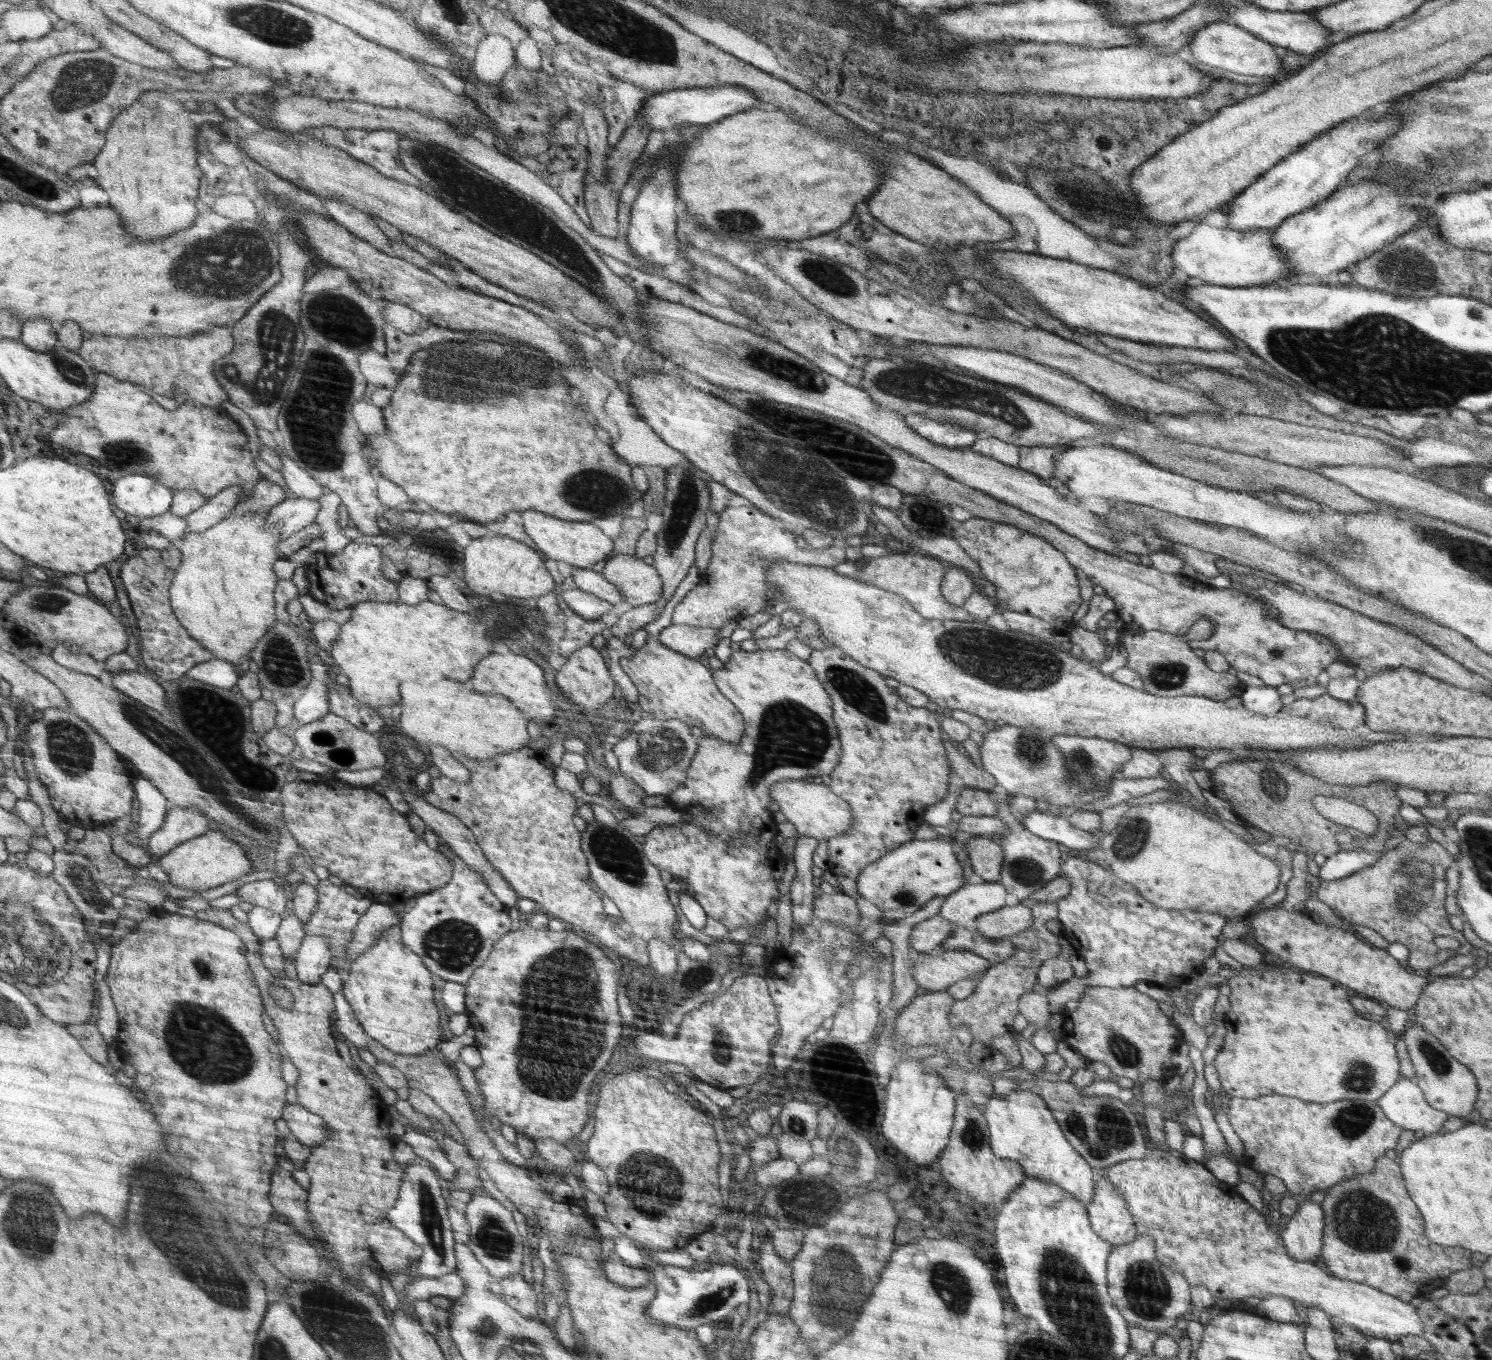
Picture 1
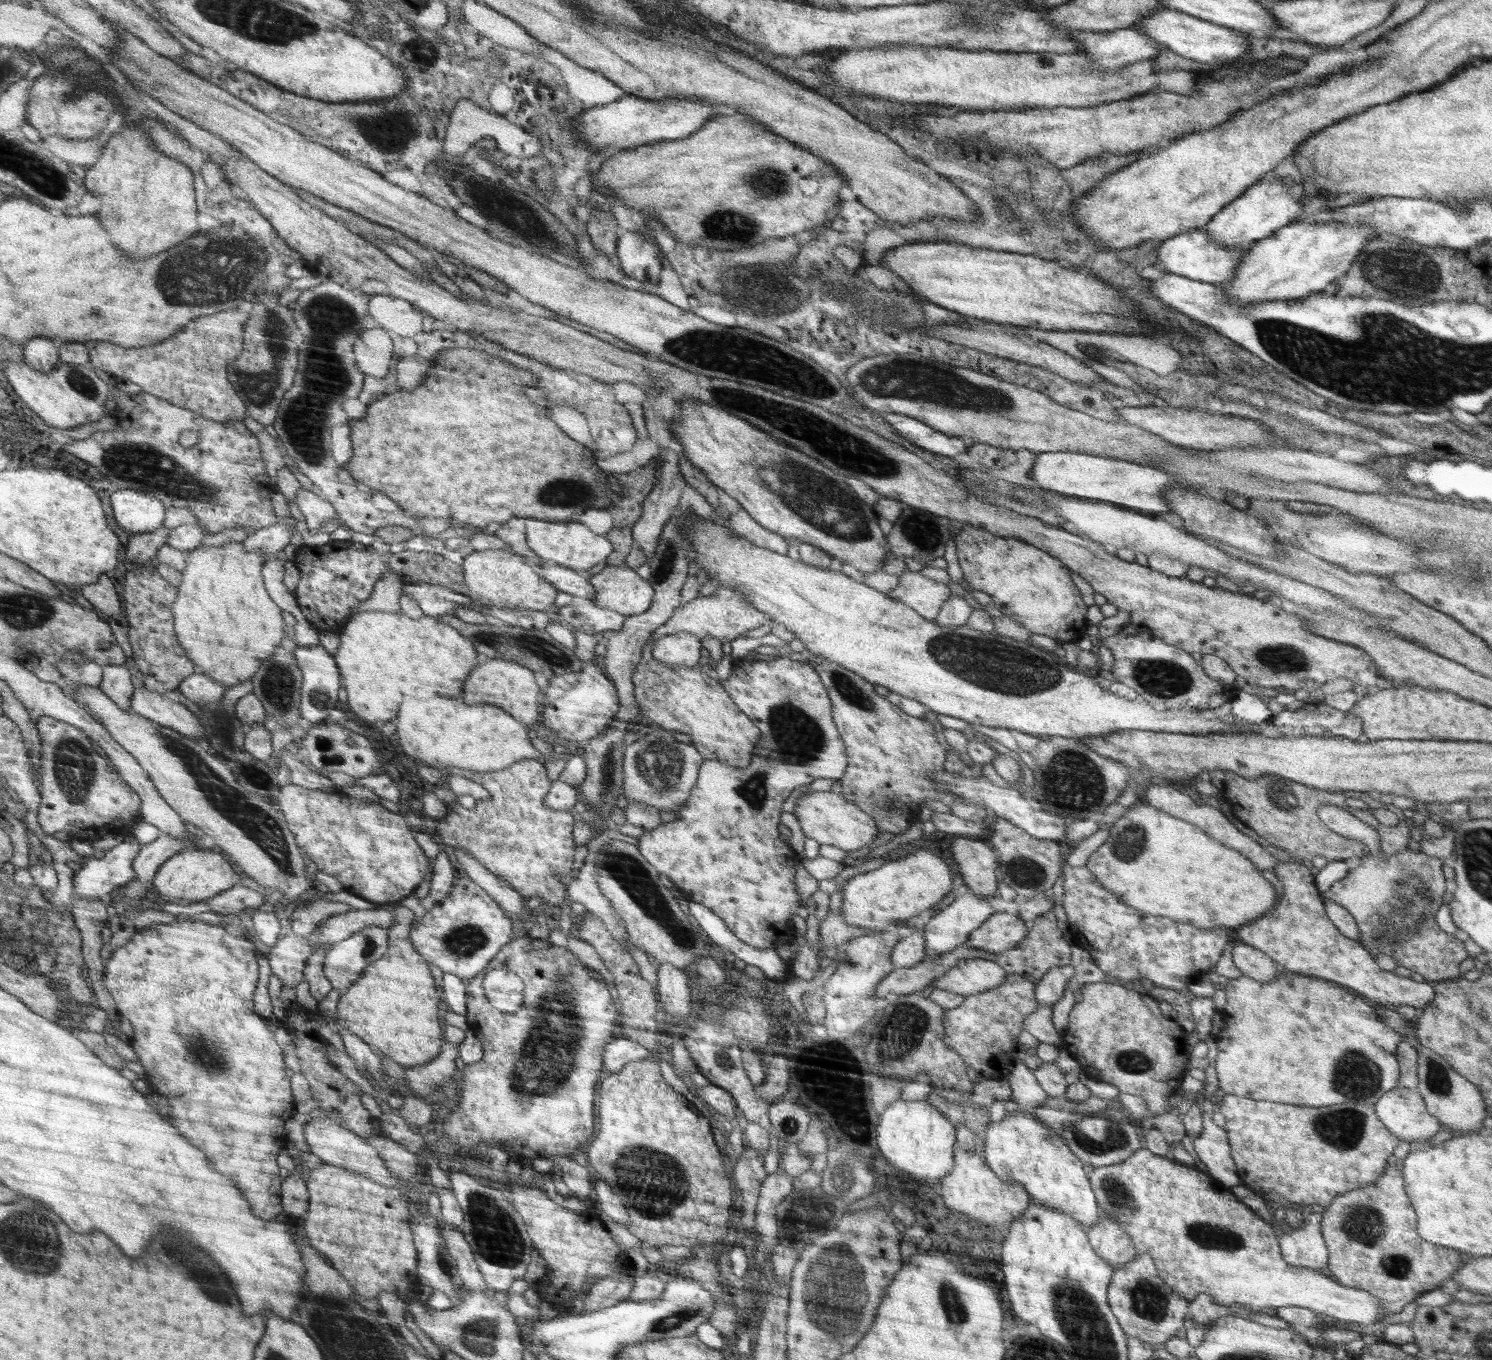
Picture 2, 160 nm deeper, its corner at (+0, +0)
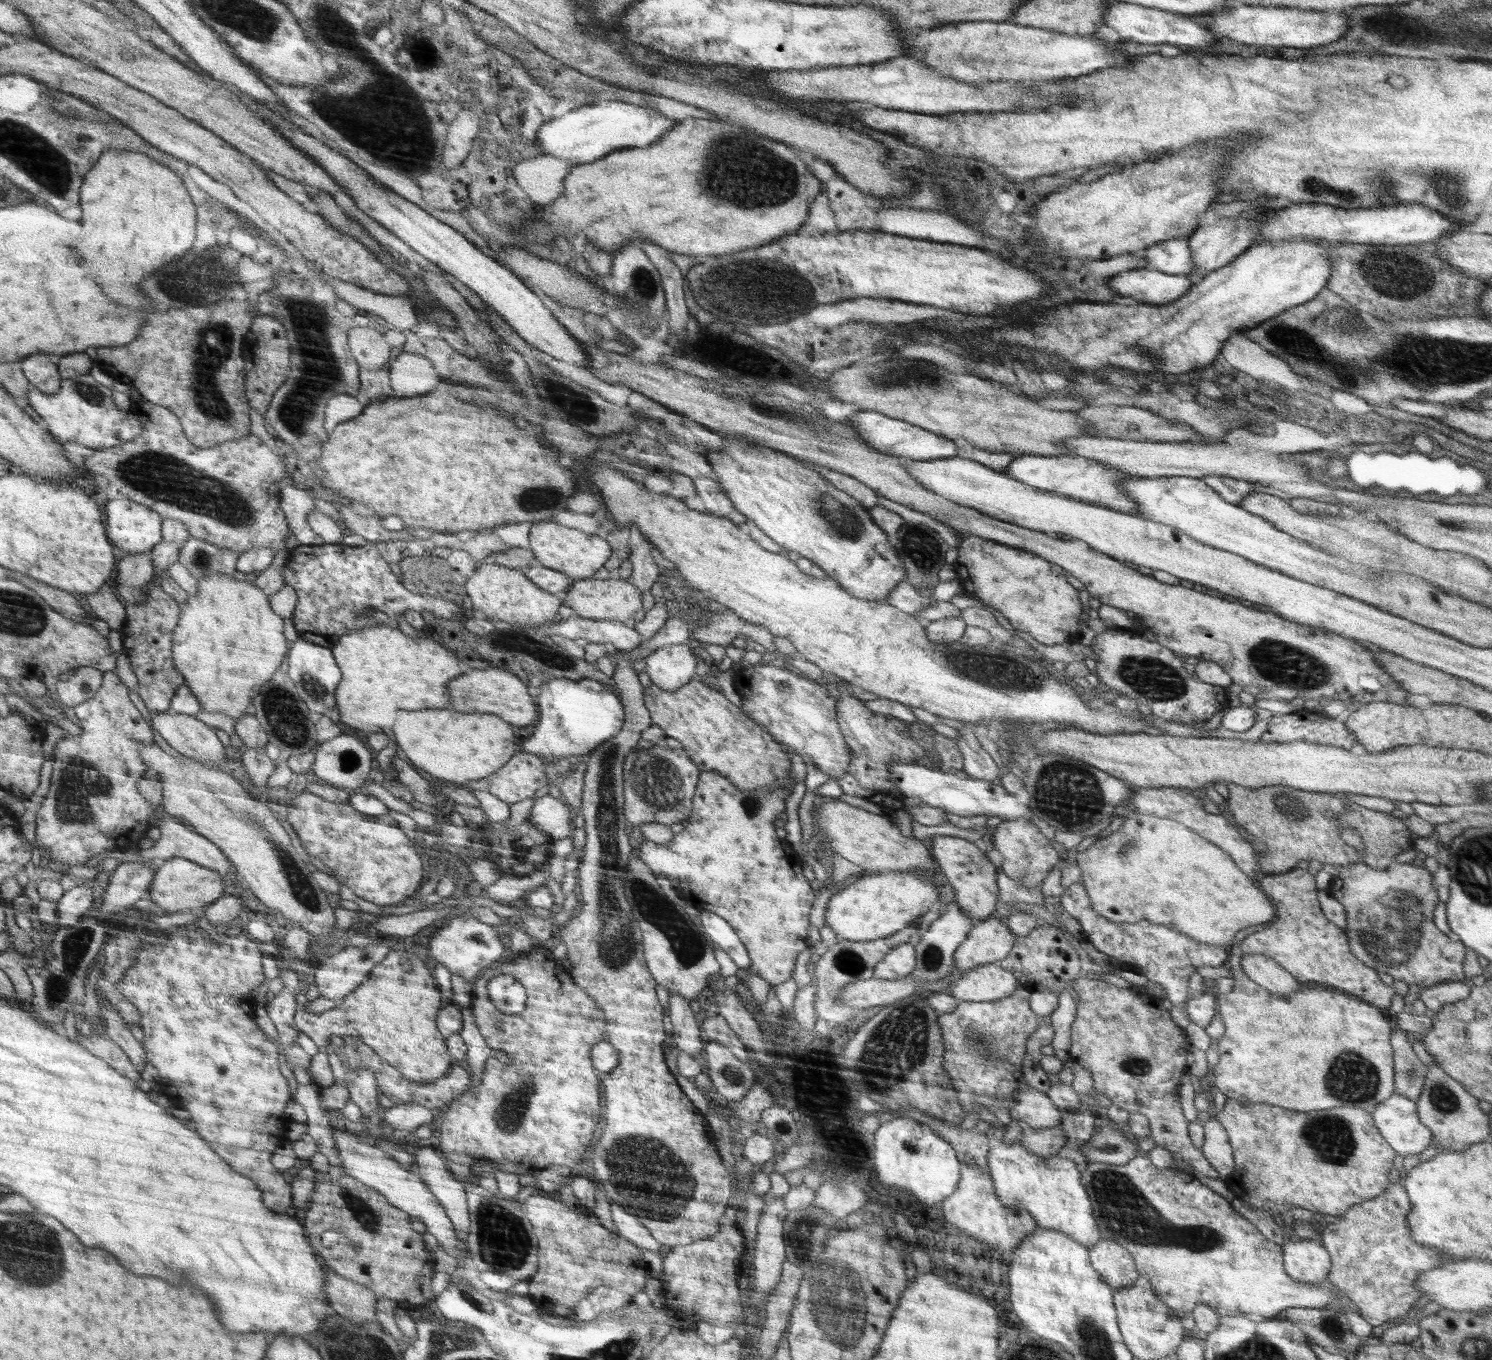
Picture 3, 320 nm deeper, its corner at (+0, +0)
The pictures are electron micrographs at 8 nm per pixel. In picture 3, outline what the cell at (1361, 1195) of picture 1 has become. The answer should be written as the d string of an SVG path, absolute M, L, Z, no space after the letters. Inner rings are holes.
M1402 1179L1389 1182L1381 1195L1354 1204L1336 1223L1326 1223L1320 1238L1331 1258L1331 1269L1325 1281L1329 1284L1329 1289L1350 1298L1360 1308L1360 1315L1373 1327L1384 1327L1385 1322L1400 1319L1408 1313L1414 1302L1421 1297L1421 1292L1415 1288L1415 1280L1422 1273L1443 1265L1440 1261L1442 1250L1426 1248L1414 1242L1408 1221L1410 1210L1412 1210L1411 1202Z

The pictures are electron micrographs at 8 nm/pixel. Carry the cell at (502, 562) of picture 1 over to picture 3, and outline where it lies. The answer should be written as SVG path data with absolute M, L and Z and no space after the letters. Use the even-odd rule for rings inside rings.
M482 563L465 583L467 596L477 616L497 624L497 627L519 630L556 621L560 600L556 595L534 585L523 570L505 565Z

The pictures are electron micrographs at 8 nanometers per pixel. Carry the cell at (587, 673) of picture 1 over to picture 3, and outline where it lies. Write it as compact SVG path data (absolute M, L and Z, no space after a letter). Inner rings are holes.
M549 680L541 685L538 704L541 709L538 724L532 736L522 742L522 750L540 756L546 763L589 754L605 740L616 736L624 724L625 710L619 695L597 680Z

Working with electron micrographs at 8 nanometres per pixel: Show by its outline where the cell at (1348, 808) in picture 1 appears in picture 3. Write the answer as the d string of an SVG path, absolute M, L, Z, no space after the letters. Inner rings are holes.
M1343 825L1339 828L1339 833L1342 840L1360 854L1359 860L1352 865L1340 866L1338 870L1340 874L1336 875L1328 886L1331 895L1345 906L1347 920L1345 934L1352 954L1376 973L1389 974L1394 980L1404 980L1408 985L1418 984L1423 990L1446 981L1466 980L1463 970L1466 946L1451 942L1433 922L1433 911L1439 900L1438 893L1432 888L1431 872L1424 866L1414 867L1411 862L1393 862L1385 870L1375 869L1364 860L1365 844L1356 828L1352 825Z

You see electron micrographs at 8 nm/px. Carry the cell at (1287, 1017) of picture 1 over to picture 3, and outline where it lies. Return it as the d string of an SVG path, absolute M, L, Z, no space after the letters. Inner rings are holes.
M1232 968L1233 988L1228 994L1216 994L1217 1015L1225 1024L1224 1034L1217 1040L1214 1045L1218 1050L1219 1062L1211 1067L1211 1073L1214 1076L1214 1089L1222 1091L1227 1098L1237 1100L1242 1104L1264 1103L1279 1106L1289 1111L1308 1112L1308 1110L1328 1110L1329 1108L1340 1108L1342 1106L1352 1106L1364 1109L1369 1113L1376 1108L1377 1104L1390 1098L1394 1093L1394 1064L1393 1048L1390 1044L1390 1035L1393 1031L1393 1022L1391 1016L1359 1000L1353 995L1338 992L1337 990L1324 988L1323 986L1308 986L1300 984L1298 991L1288 995L1288 997L1278 997L1272 995L1253 980L1250 980L1240 968Z

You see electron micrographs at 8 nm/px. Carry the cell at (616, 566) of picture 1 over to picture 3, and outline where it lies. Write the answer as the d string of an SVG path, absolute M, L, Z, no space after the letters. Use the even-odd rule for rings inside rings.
M577 579L574 581L573 587L563 594L563 604L570 606L574 610L575 615L584 618L593 618L594 620L602 620L611 618L619 620L630 628L635 626L645 618L645 610L642 606L643 594L638 586L630 584L627 580L595 580L595 579Z

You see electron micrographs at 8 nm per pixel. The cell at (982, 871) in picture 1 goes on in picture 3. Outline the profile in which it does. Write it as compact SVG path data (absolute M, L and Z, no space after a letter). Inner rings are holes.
M952 836L933 837L932 852L955 892L954 905L961 908L975 924L986 920L995 909L1000 908L998 869L990 861L986 852L978 849L973 842Z

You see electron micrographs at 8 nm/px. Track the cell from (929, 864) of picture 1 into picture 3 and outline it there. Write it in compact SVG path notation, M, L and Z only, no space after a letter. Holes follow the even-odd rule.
M887 871L884 874L865 874L848 881L828 900L824 922L832 929L838 940L874 941L894 935L914 923L914 918L928 912L928 906L938 900L938 890L932 882L926 882L918 872Z

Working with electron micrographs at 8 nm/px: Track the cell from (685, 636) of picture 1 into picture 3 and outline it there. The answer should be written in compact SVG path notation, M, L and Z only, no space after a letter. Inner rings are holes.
M694 642L680 645L667 645L648 655L645 671L651 682L666 692L676 692L688 684L694 676L696 656L693 654Z

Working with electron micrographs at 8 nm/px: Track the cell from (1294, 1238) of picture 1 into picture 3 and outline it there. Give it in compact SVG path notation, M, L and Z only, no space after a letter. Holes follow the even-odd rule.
M1302 1238L1296 1243L1289 1241L1283 1244L1283 1249L1284 1270L1292 1280L1306 1284L1318 1284L1326 1281L1331 1269L1331 1258L1329 1252L1323 1247L1320 1238Z

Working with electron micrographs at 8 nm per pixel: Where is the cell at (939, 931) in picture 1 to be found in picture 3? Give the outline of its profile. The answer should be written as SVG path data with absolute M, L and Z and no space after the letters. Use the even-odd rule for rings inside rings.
M909 942L894 948L881 963L874 968L874 979L898 980L910 976L916 968L915 947Z

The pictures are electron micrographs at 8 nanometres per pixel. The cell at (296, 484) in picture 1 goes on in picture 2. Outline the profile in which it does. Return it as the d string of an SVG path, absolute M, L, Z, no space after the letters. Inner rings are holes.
M300 486L295 503L306 519L308 532L317 533L326 521L336 517L331 502L320 495L318 491L308 491Z

